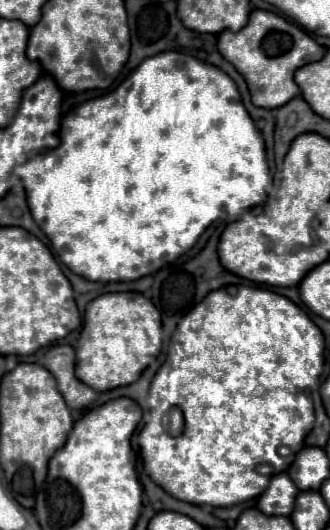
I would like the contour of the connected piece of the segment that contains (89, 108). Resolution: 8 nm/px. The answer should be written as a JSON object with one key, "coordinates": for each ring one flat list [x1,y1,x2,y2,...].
{"coordinates":[[165,51,155,57,145,59,115,91,105,97,97,97,79,104,70,113,66,114,61,122,61,145,51,149,49,153,39,153,37,157,29,159,21,167,21,181,27,193,27,203,35,223,41,231,49,237,53,251,59,259,79,277,89,281,135,281,147,275,153,275,163,265,173,263,185,251,189,251,199,235,223,213,225,205,233,205,239,209,257,207,265,201,267,185,269,185,269,167,265,161,265,145,263,137,253,125,251,117,247,115,241,95,227,73,221,69,203,63,191,55]]}

